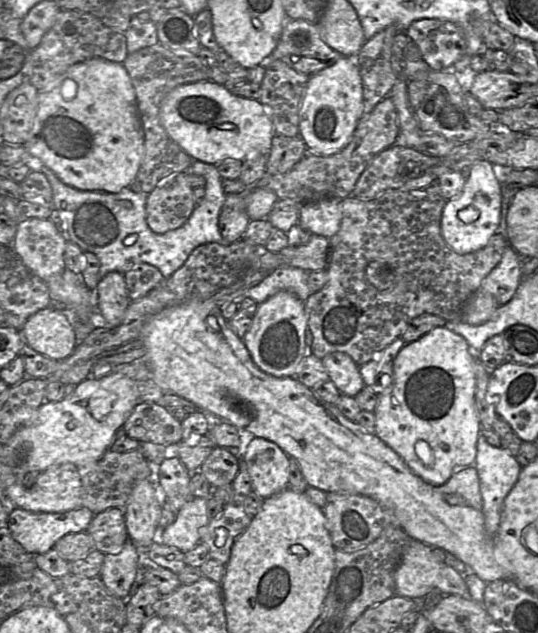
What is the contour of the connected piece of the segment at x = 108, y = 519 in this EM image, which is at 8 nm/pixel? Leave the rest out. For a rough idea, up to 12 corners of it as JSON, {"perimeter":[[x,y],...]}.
{"perimeter":[[124,509],[95,514],[94,549],[113,553],[129,540]]}

